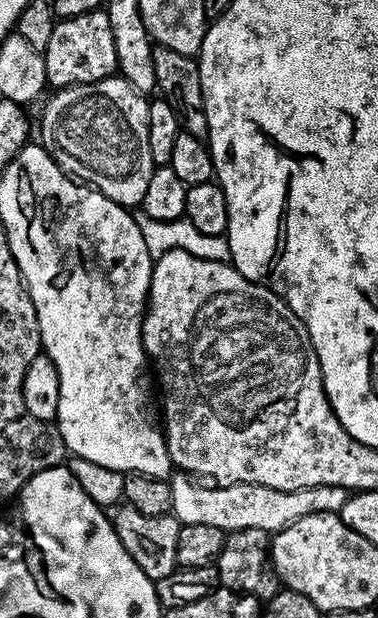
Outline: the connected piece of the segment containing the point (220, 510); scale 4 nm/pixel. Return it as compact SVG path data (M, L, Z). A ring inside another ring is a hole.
M178 474L170 480L172 490L172 515L178 519L181 525L201 522L207 526L220 526L227 534L245 528L255 528L264 530L271 534L279 532L281 528L287 528L292 522L304 518L308 514L320 514L321 512L341 513L346 501L347 489L340 486L312 486L311 488L301 488L300 490L272 490L268 486L259 484L223 484L221 486L209 486L205 488L205 483L195 482L189 475Z

